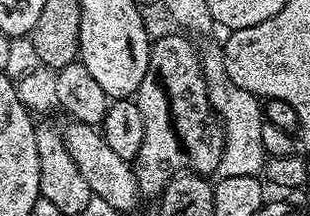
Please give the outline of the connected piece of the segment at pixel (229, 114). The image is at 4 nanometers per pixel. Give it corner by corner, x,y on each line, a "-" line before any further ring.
212,39
200,47
199,61
202,65
202,77
209,93
209,102
214,112
223,122
225,135
224,154
217,164
217,178
232,178
233,175
259,176
265,168
266,152
264,151
261,132
266,124
264,107
254,93
236,85
229,77
225,66
223,44

